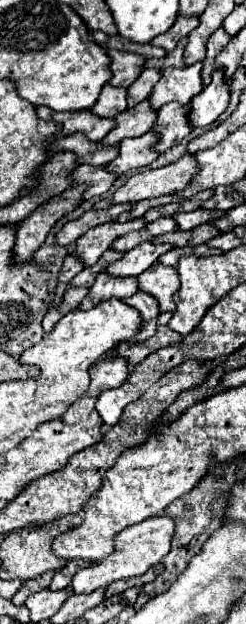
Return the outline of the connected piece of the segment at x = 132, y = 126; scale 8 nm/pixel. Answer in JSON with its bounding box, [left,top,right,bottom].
[102,99,156,145]

